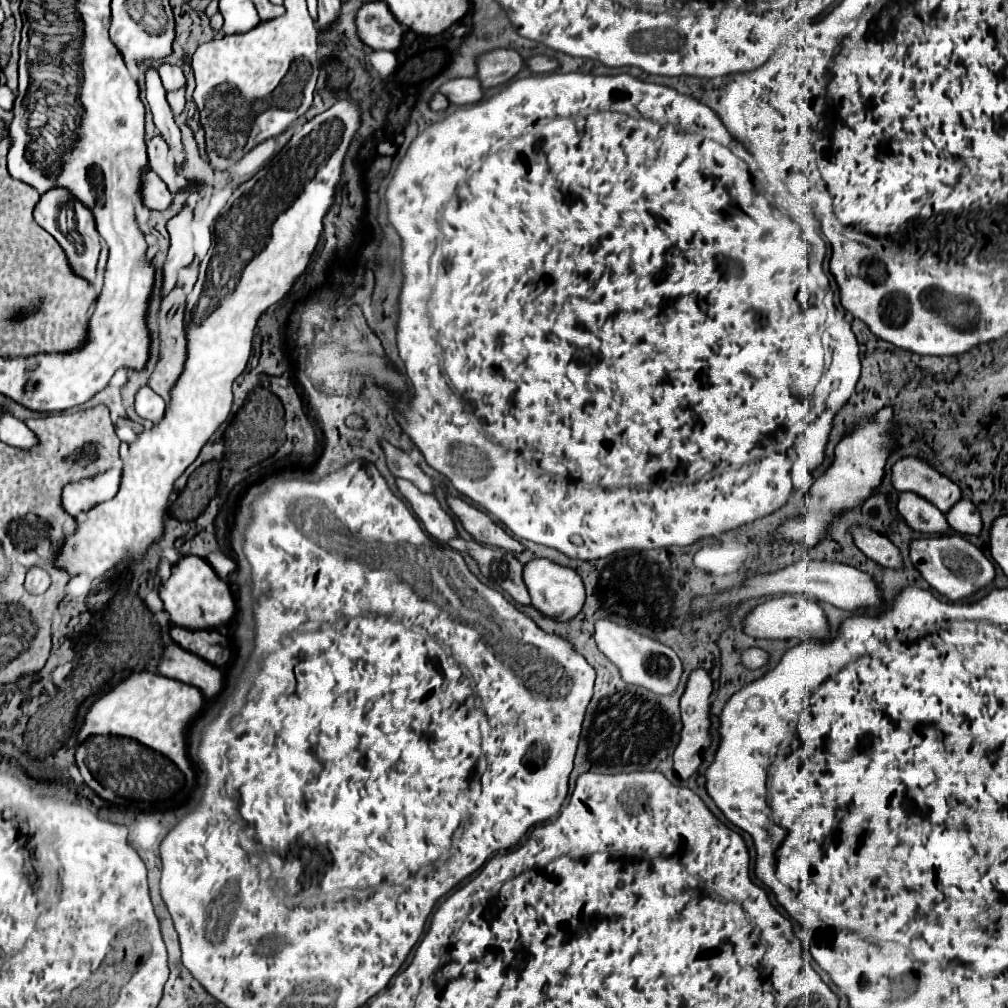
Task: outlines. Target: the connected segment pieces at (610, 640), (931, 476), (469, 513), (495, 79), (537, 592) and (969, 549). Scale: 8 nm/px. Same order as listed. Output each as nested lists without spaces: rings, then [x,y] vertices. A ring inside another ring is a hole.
[[[600,620],[596,624],[594,638],[596,638],[598,648],[620,668],[624,682],[648,688],[650,692],[654,692],[658,696],[670,696],[676,692],[676,688],[680,684],[680,676],[682,676],[682,662],[668,646],[664,646],[648,636],[642,636],[630,628],[618,626],[610,620]]]
[[[902,458],[894,464],[892,484],[900,492],[914,492],[926,498],[944,514],[958,500],[962,500],[962,492],[952,480],[938,474],[934,468],[918,458]]]
[[[448,498],[452,512],[460,518],[462,526],[474,536],[476,542],[498,546],[510,552],[526,552],[526,546],[520,544],[514,536],[510,536],[500,524],[496,524],[488,514],[478,510],[476,506],[468,506],[460,498]]]
[[[492,50],[480,58],[478,64],[478,80],[484,88],[494,88],[510,82],[522,68],[524,60],[516,50]]]
[[[536,558],[524,566],[524,580],[526,580],[526,588],[530,592],[534,608],[546,614],[548,618],[558,620],[558,622],[570,622],[582,612],[586,592],[584,592],[582,578],[572,568],[560,566],[544,558]]]
[[[958,534],[914,540],[910,544],[910,558],[914,566],[920,570],[922,578],[952,602],[970,598],[980,588],[986,588],[988,584],[992,584],[996,578],[994,564],[984,556],[984,552]]]

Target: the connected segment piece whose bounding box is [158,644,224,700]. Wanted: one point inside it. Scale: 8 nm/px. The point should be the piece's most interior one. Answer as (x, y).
(176, 663)

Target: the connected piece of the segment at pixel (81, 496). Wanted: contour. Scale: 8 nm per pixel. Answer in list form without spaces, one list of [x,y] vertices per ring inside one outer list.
[[[114,466],[102,476],[96,478],[86,478],[74,484],[68,484],[64,488],[64,508],[76,516],[82,518],[88,514],[94,506],[112,500],[120,488],[120,478],[122,478],[122,468]]]

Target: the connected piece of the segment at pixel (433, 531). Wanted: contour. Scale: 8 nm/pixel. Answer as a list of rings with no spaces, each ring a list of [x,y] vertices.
[[[402,478],[396,480],[396,486],[402,492],[402,496],[410,502],[412,510],[416,512],[416,516],[420,518],[420,522],[424,524],[426,532],[432,538],[436,538],[444,544],[446,544],[446,540],[458,538],[458,528],[456,528],[454,518],[442,510],[442,506],[438,504],[438,500],[434,496],[422,494],[412,482],[402,480]]]

